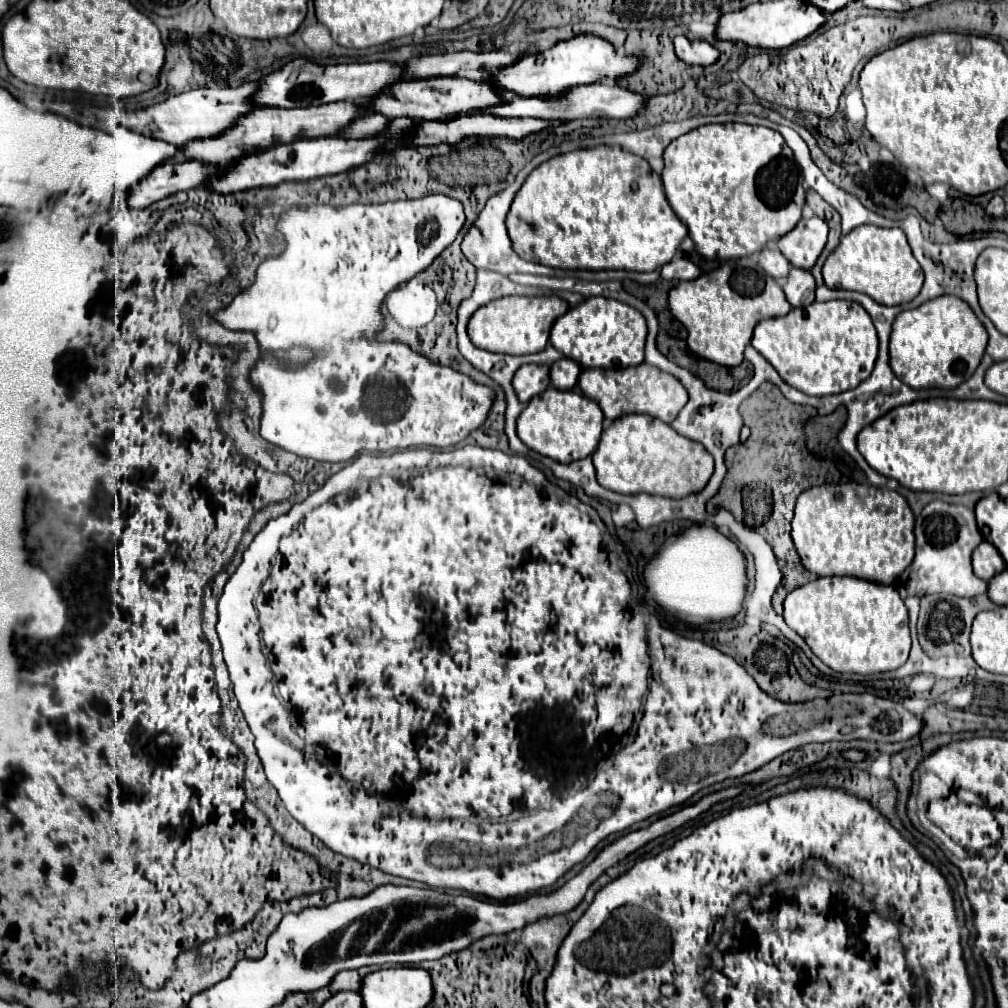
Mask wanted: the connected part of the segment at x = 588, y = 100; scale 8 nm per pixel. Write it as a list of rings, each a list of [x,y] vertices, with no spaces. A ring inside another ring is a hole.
[[[585,85],[573,87],[573,91],[565,91],[561,99],[525,99],[515,95],[505,103],[505,107],[493,107],[495,117],[533,117],[545,121],[571,121],[571,119],[585,119],[585,117],[605,117],[605,119],[627,119],[641,111],[645,105],[645,97],[633,93],[629,89],[617,85]]]

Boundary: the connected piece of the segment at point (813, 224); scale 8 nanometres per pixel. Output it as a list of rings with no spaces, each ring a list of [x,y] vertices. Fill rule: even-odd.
[[[819,217],[801,219],[795,229],[779,237],[777,247],[791,265],[811,269],[827,243],[827,231],[827,223]]]

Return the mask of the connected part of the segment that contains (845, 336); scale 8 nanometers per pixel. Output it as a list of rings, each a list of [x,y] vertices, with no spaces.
[[[813,301],[809,307],[795,307],[783,317],[771,317],[761,321],[755,327],[755,335],[751,345],[777,369],[777,373],[793,385],[795,389],[823,397],[823,395],[835,395],[843,393],[849,389],[855,389],[861,381],[865,381],[875,365],[877,359],[877,349],[879,349],[879,339],[877,331],[871,323],[869,313],[855,301]]]

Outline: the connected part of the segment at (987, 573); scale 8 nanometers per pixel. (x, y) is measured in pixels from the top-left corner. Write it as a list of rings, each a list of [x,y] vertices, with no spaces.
[[[983,541],[981,545],[977,545],[977,549],[973,551],[973,571],[981,579],[989,581],[993,575],[997,575],[1003,569],[1005,569],[1005,563],[1003,563],[999,551],[991,543]]]

